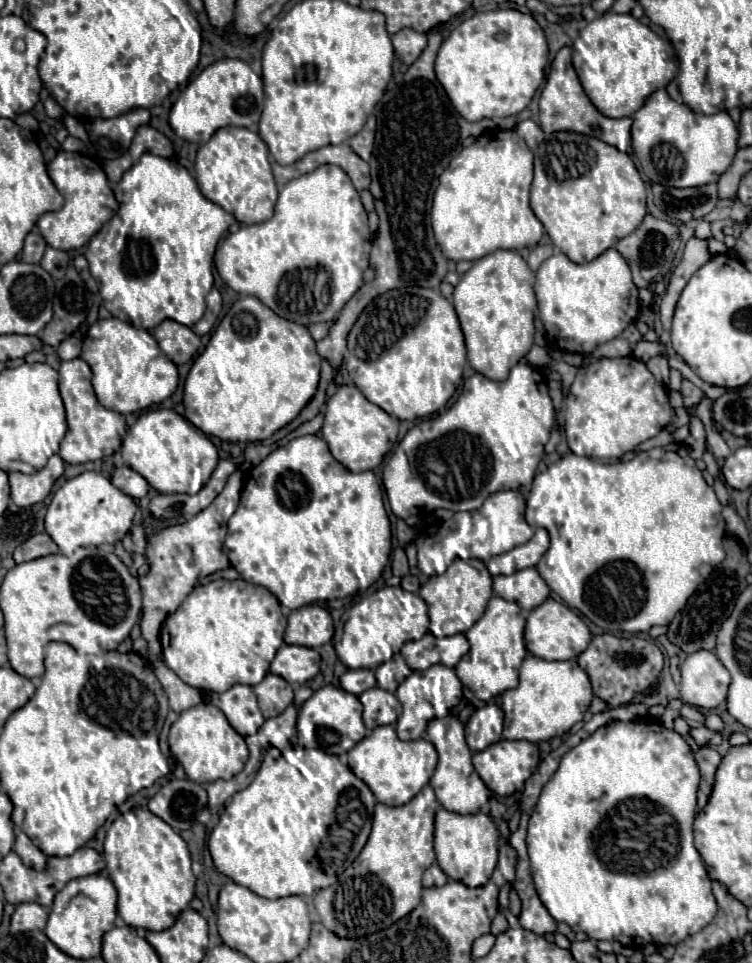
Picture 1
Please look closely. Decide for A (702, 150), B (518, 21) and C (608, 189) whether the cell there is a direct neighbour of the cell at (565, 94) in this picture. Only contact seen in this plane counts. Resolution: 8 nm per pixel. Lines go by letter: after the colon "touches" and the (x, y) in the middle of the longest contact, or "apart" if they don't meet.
A: touches (630, 135)
B: touches (545, 77)
C: touches (593, 137)

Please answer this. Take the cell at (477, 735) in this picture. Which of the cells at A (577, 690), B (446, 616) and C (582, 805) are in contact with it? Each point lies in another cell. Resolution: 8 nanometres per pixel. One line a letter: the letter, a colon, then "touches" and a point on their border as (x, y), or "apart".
A: touches (503, 719)
B: apart
C: apart

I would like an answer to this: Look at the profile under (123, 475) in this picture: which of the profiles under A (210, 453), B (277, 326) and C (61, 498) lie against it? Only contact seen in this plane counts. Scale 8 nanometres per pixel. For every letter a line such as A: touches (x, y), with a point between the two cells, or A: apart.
A: touches (138, 473)
B: apart
C: touches (122, 491)

